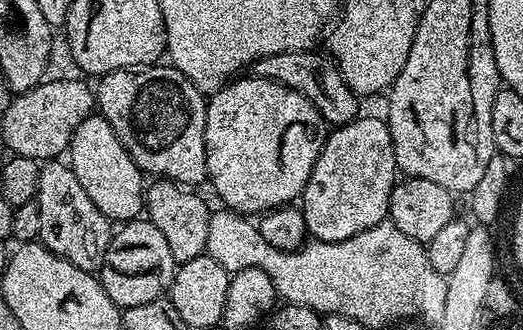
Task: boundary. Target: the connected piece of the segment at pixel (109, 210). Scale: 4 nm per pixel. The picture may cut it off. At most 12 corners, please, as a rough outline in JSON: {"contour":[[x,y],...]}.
{"contour":[[89,114],[71,138],[71,172],[112,221],[144,210],[144,172]]}

